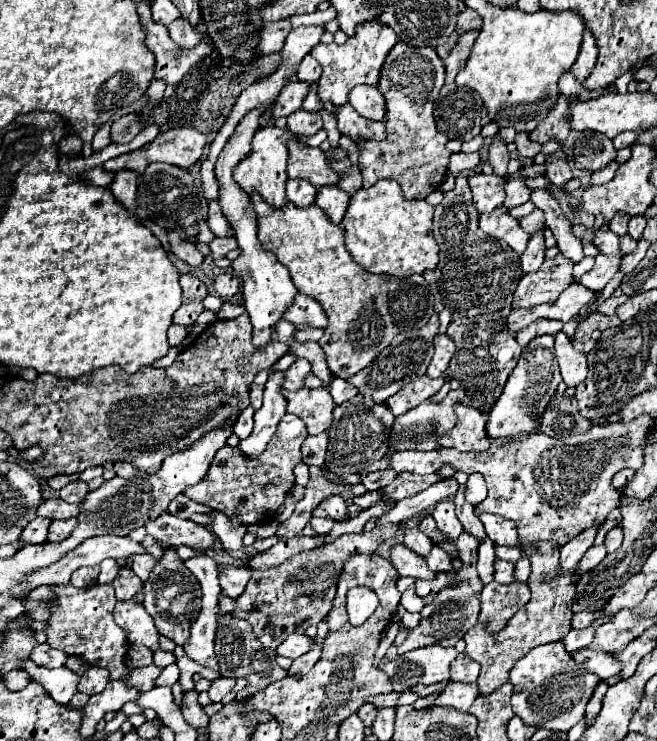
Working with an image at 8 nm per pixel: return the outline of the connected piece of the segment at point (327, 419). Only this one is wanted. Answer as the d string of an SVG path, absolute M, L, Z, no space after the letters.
M302 387L298 391L284 391L284 397L288 399L288 413L296 413L306 423L310 435L328 431L332 425L334 403L326 387Z

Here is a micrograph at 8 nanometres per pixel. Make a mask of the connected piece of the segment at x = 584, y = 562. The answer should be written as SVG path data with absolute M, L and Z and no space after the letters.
M604 545L590 547L590 549L584 553L584 557L580 559L580 563L578 563L578 577L580 577L584 571L590 571L592 567L596 567L604 557L606 557L606 547L604 547Z

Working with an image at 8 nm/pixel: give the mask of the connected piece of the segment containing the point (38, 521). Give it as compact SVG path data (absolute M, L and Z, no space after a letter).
M36 517L34 521L30 521L30 523L24 527L20 539L22 539L22 541L28 541L28 543L42 543L42 541L46 539L46 533L48 533L50 523L52 523L50 519Z

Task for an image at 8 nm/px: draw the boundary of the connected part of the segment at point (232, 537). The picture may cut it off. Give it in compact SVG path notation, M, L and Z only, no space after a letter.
M210 511L210 531L220 539L224 549L240 549L246 527L242 523L232 523L224 513Z

